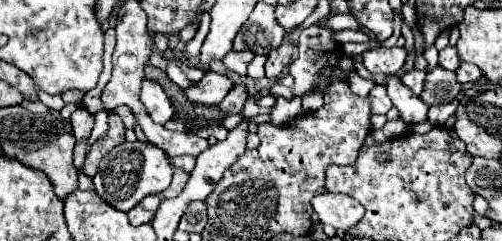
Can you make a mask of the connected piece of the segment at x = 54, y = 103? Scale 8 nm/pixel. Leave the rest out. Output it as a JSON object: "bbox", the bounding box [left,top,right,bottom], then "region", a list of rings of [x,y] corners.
{"bbox":[35,85,65,111],"region":[[[35,85],[36,92],[38,94],[39,100],[46,105],[49,109],[60,111],[65,103],[62,98],[58,95],[48,95],[40,87]]]}

